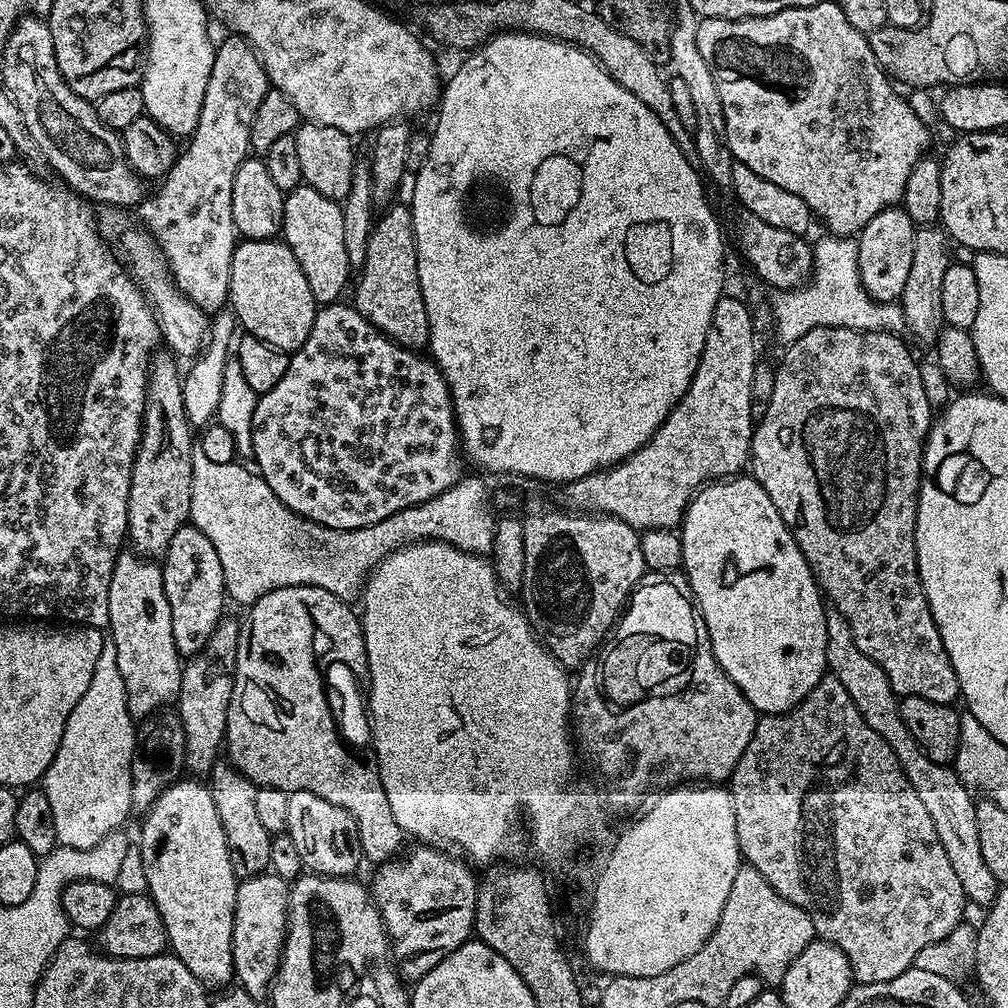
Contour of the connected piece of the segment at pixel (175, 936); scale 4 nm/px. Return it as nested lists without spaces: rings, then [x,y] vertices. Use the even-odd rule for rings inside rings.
[[[181,778],[153,802],[143,813],[142,820],[144,825],[140,828],[138,845],[148,883],[146,892],[156,903],[158,914],[162,914],[171,955],[177,956],[182,966],[186,966],[205,989],[220,990],[231,985],[236,975],[232,935],[238,877],[230,862],[226,830],[222,830],[222,818],[218,818],[218,806],[214,806],[212,792],[207,783],[199,779]]]

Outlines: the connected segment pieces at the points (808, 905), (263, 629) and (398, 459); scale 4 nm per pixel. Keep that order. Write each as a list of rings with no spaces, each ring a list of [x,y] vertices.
[[[831,674],[810,690],[810,694],[791,712],[764,714],[757,719],[756,729],[742,750],[742,758],[738,758],[738,766],[730,777],[730,791],[734,798],[734,814],[736,815],[736,833],[741,857],[747,867],[758,870],[786,902],[794,902],[806,914],[810,914],[810,922],[814,922],[814,930],[819,939],[830,942],[846,954],[852,967],[852,978],[856,984],[873,984],[874,982],[890,982],[890,978],[898,978],[906,969],[913,967],[915,959],[926,946],[938,943],[947,938],[955,927],[965,919],[964,904],[966,897],[962,890],[962,882],[958,882],[958,874],[954,874],[954,866],[950,866],[950,858],[946,858],[946,849],[942,846],[942,838],[938,838],[938,830],[934,830],[934,821],[926,810],[926,805],[918,799],[914,786],[906,778],[898,758],[882,742],[878,733],[869,726],[866,718],[854,706],[850,694],[842,687],[842,682]]]
[[[286,586],[270,590],[270,594],[262,594],[262,598],[247,609],[248,617],[243,617],[238,634],[234,694],[230,698],[224,735],[226,756],[228,752],[230,763],[261,788],[277,788],[286,793],[306,790],[310,794],[318,794],[318,798],[326,798],[326,802],[334,802],[334,806],[342,806],[342,810],[349,812],[358,822],[363,859],[373,860],[373,865],[379,866],[385,860],[393,859],[405,847],[406,833],[400,829],[398,822],[394,822],[394,810],[390,810],[390,798],[386,798],[375,759],[351,756],[349,745],[337,732],[330,706],[327,705],[325,677],[321,665],[316,665],[318,657],[310,638],[308,614],[302,600],[304,596],[329,595],[330,590],[321,588]]]
[[[344,302],[326,304],[317,311],[306,342],[302,342],[302,346],[289,355],[286,374],[282,374],[278,386],[274,386],[274,390],[263,393],[257,399],[252,423],[251,459],[256,460],[255,467],[266,486],[274,490],[277,498],[291,512],[312,521],[313,524],[320,524],[323,528],[336,528],[339,532],[369,528],[371,524],[390,518],[390,514],[415,504],[425,504],[431,496],[442,494],[447,488],[457,484],[465,471],[462,448],[458,443],[456,412],[452,409],[452,395],[435,360],[419,351],[394,343],[385,332],[378,331],[356,307],[348,305],[347,308]]]

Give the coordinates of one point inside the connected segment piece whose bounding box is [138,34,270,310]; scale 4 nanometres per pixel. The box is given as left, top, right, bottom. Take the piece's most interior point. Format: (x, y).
(182, 219)

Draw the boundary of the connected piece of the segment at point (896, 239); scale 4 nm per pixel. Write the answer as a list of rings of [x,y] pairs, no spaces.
[[[893,206],[874,214],[874,218],[870,218],[870,222],[866,222],[866,226],[858,233],[860,285],[873,299],[890,304],[899,301],[902,290],[906,290],[916,230],[917,225],[912,223],[903,207]]]

